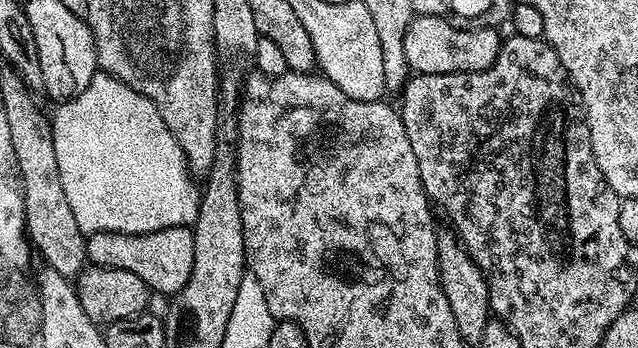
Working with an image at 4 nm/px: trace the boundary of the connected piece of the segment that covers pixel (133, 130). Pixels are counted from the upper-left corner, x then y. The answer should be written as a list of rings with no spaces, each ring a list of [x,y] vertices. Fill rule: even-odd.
[[[99,69],[94,73],[90,85],[81,95],[74,99],[61,102],[56,111],[56,116],[51,116],[52,140],[54,141],[54,153],[58,157],[58,173],[62,173],[62,189],[66,189],[66,201],[70,201],[70,209],[74,209],[74,218],[78,220],[78,225],[84,230],[85,236],[103,231],[113,231],[114,233],[150,233],[158,229],[170,229],[171,227],[186,227],[195,224],[200,208],[201,188],[192,184],[193,172],[188,170],[188,162],[178,145],[178,141],[170,133],[170,129],[162,121],[158,109],[151,99],[147,99],[142,93],[138,93],[133,87],[128,87],[120,79],[109,75],[106,71]]]

